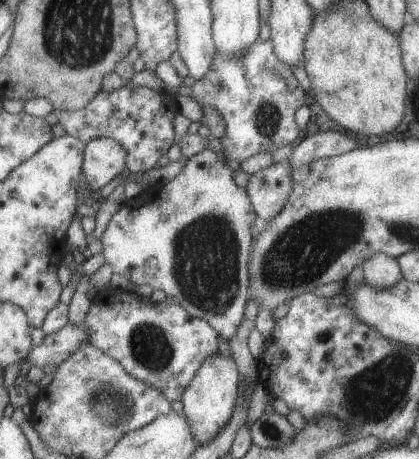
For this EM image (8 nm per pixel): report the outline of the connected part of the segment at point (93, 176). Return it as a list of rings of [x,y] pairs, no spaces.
[[[98,137],[88,141],[84,176],[89,191],[98,193],[118,174],[127,172],[125,156],[124,147],[112,137]]]

